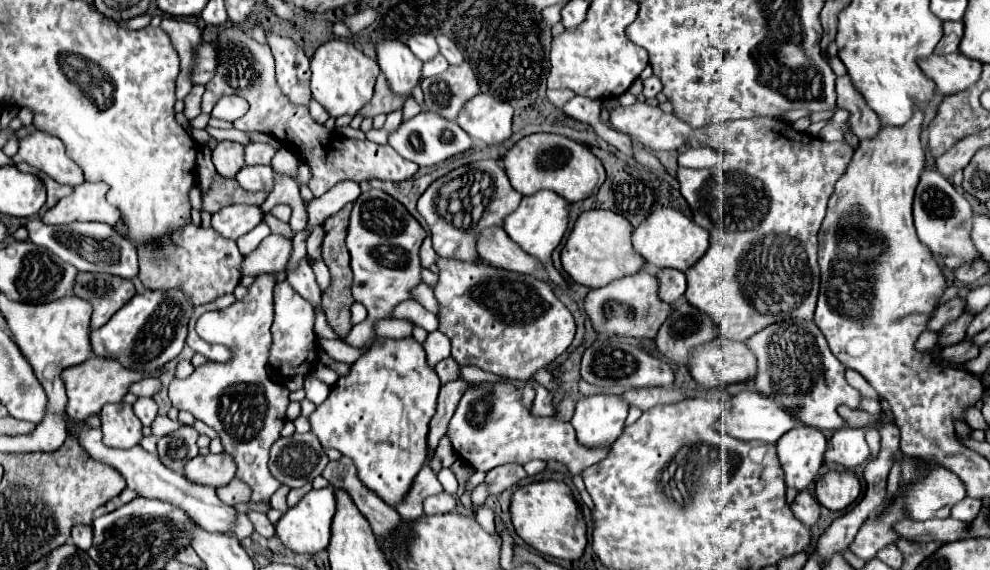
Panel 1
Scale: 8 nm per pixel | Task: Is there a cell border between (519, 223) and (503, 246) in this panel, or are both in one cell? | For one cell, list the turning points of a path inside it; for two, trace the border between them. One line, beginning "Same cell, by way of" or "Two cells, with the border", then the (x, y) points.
Two cells, with the border (503, 226), (505, 233), (521, 247), (522, 252), (534, 257), (534, 260), (538, 260), (544, 269), (545, 275)

